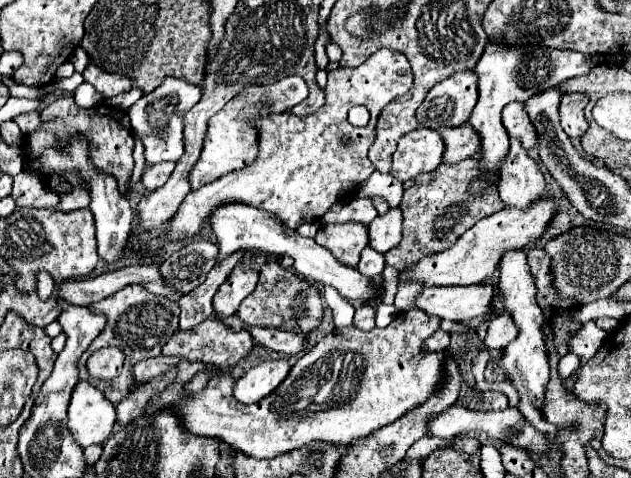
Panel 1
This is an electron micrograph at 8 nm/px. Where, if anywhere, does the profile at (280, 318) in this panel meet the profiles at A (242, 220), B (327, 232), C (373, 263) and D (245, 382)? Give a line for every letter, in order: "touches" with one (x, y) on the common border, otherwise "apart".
A: touches (302, 276)
B: apart
C: apart
D: apart

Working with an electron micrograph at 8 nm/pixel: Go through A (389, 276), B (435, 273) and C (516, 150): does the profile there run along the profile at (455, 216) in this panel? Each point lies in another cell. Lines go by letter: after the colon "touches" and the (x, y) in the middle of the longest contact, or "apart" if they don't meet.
A: touches (393, 267)
B: touches (455, 241)
C: touches (499, 196)

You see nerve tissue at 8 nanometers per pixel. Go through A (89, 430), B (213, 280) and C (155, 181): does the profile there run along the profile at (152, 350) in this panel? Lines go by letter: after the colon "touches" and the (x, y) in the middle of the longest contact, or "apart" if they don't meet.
A: touches (99, 390)
B: touches (179, 313)
C: apart

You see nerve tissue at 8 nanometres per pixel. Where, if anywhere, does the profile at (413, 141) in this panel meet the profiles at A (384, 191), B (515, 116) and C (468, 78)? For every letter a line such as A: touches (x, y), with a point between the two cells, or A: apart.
A: touches (396, 177)
B: apart
C: touches (430, 127)

